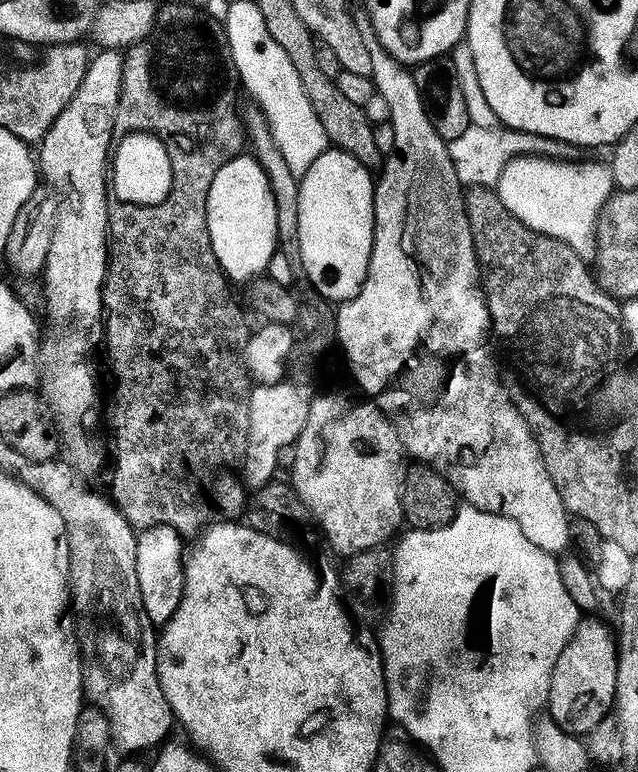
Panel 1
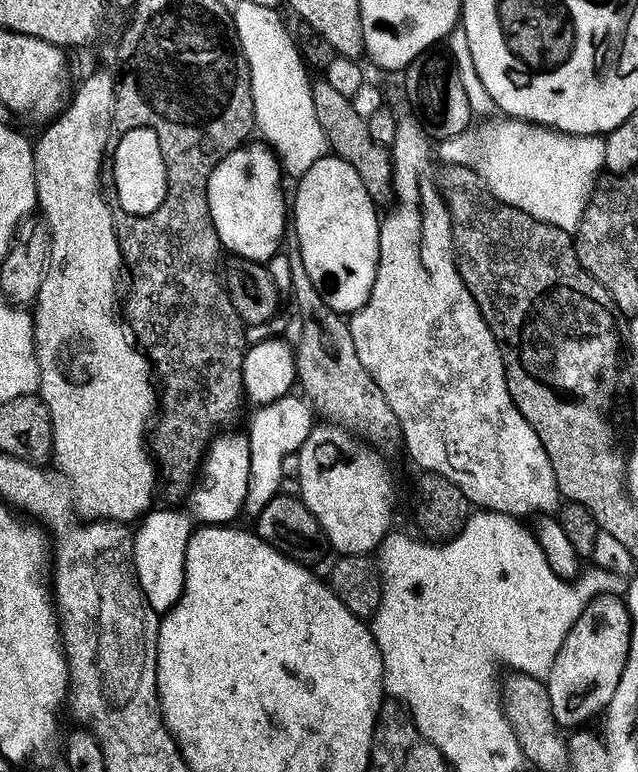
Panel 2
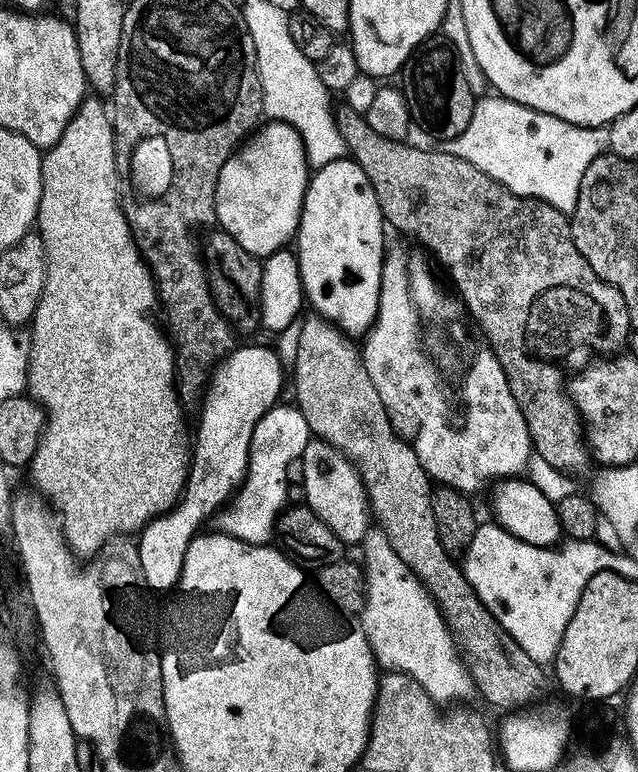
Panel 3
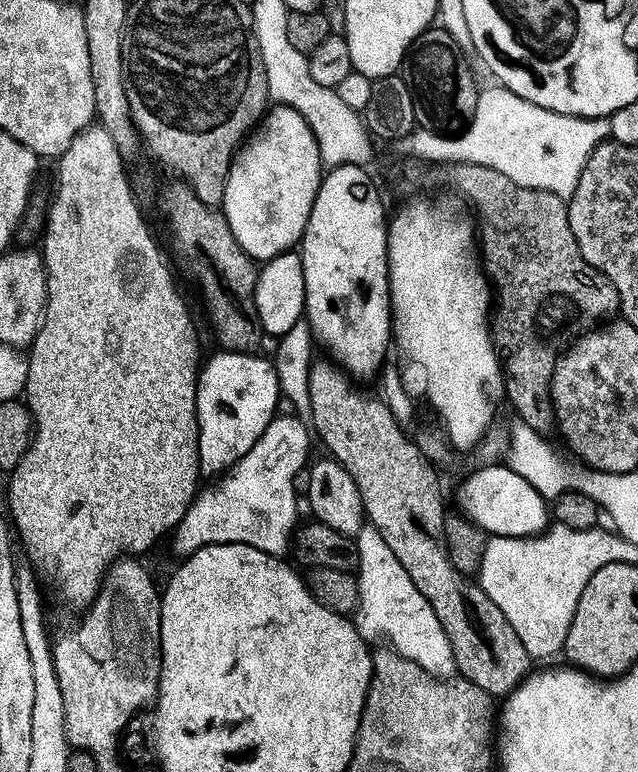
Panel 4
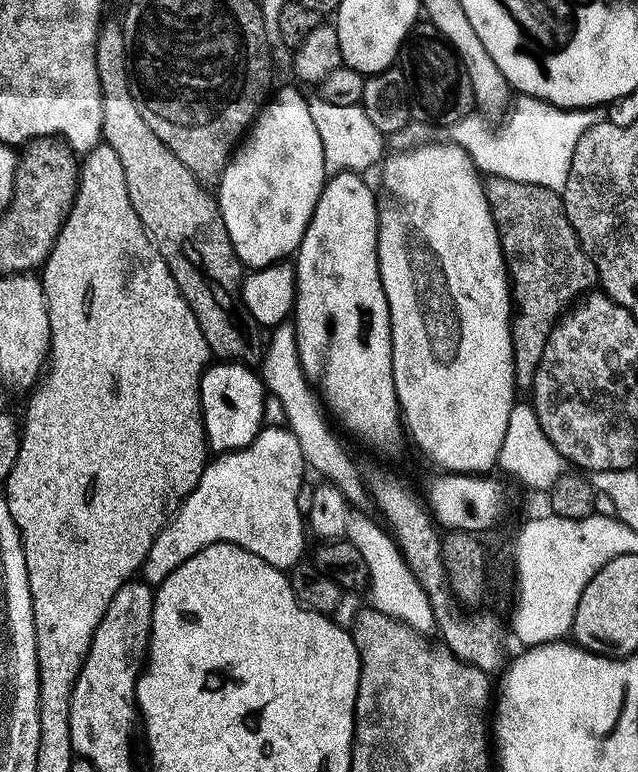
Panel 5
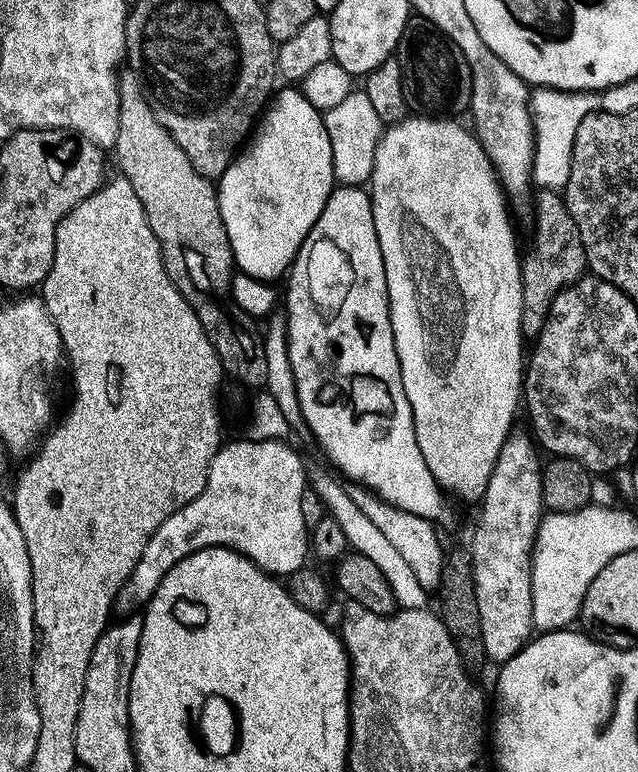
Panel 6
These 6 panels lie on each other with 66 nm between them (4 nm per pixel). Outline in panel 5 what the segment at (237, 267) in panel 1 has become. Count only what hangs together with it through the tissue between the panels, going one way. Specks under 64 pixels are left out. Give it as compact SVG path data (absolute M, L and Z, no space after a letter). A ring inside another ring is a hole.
M280 88L277 92L275 89L220 176L220 213L239 263L249 264L247 267L252 270L287 261L303 245L308 223L326 183L322 138L318 138L318 126L314 126L314 118L310 118L308 100L300 94L301 89L296 88Z

